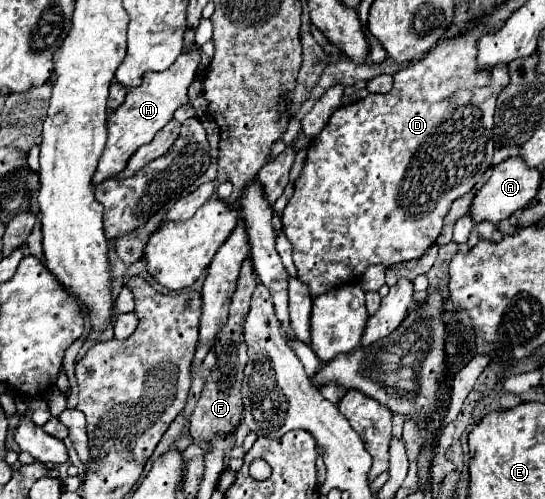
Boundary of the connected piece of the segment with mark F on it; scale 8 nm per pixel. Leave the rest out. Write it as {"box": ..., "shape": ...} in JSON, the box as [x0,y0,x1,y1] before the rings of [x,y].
{"box":[191,257,257,443],"shape":[[[247,257],[243,261],[237,291],[235,291],[231,307],[229,307],[229,319],[223,325],[223,329],[219,331],[219,337],[215,337],[215,345],[211,349],[217,355],[217,365],[209,373],[205,387],[201,391],[201,397],[199,397],[195,411],[191,415],[191,437],[197,441],[207,443],[207,437],[211,437],[211,433],[233,433],[241,421],[241,413],[243,413],[241,383],[243,383],[243,369],[247,363],[247,345],[243,341],[243,321],[245,321],[247,311],[249,311],[251,293],[255,287],[257,287],[255,271],[251,265],[251,257]]]}

